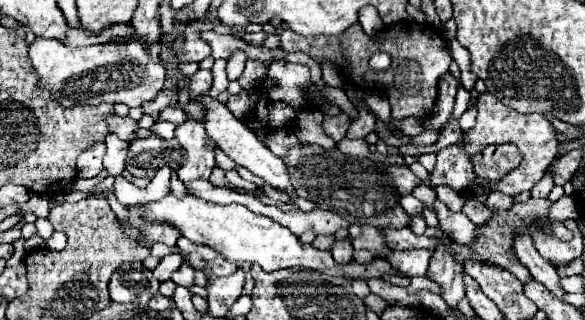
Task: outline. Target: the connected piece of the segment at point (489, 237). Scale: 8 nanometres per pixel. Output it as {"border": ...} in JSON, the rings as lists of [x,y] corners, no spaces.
{"border":[[[529,199],[527,203],[513,203],[513,207],[509,211],[491,211],[491,219],[481,225],[475,227],[477,233],[477,241],[471,243],[471,249],[477,249],[477,253],[481,253],[481,257],[485,257],[489,263],[495,263],[507,271],[511,271],[521,283],[527,283],[531,279],[529,269],[525,265],[519,263],[519,259],[513,257],[513,231],[519,229],[529,229],[529,225],[537,219],[537,217],[545,217],[547,219],[547,211],[553,203],[547,199]]]}

